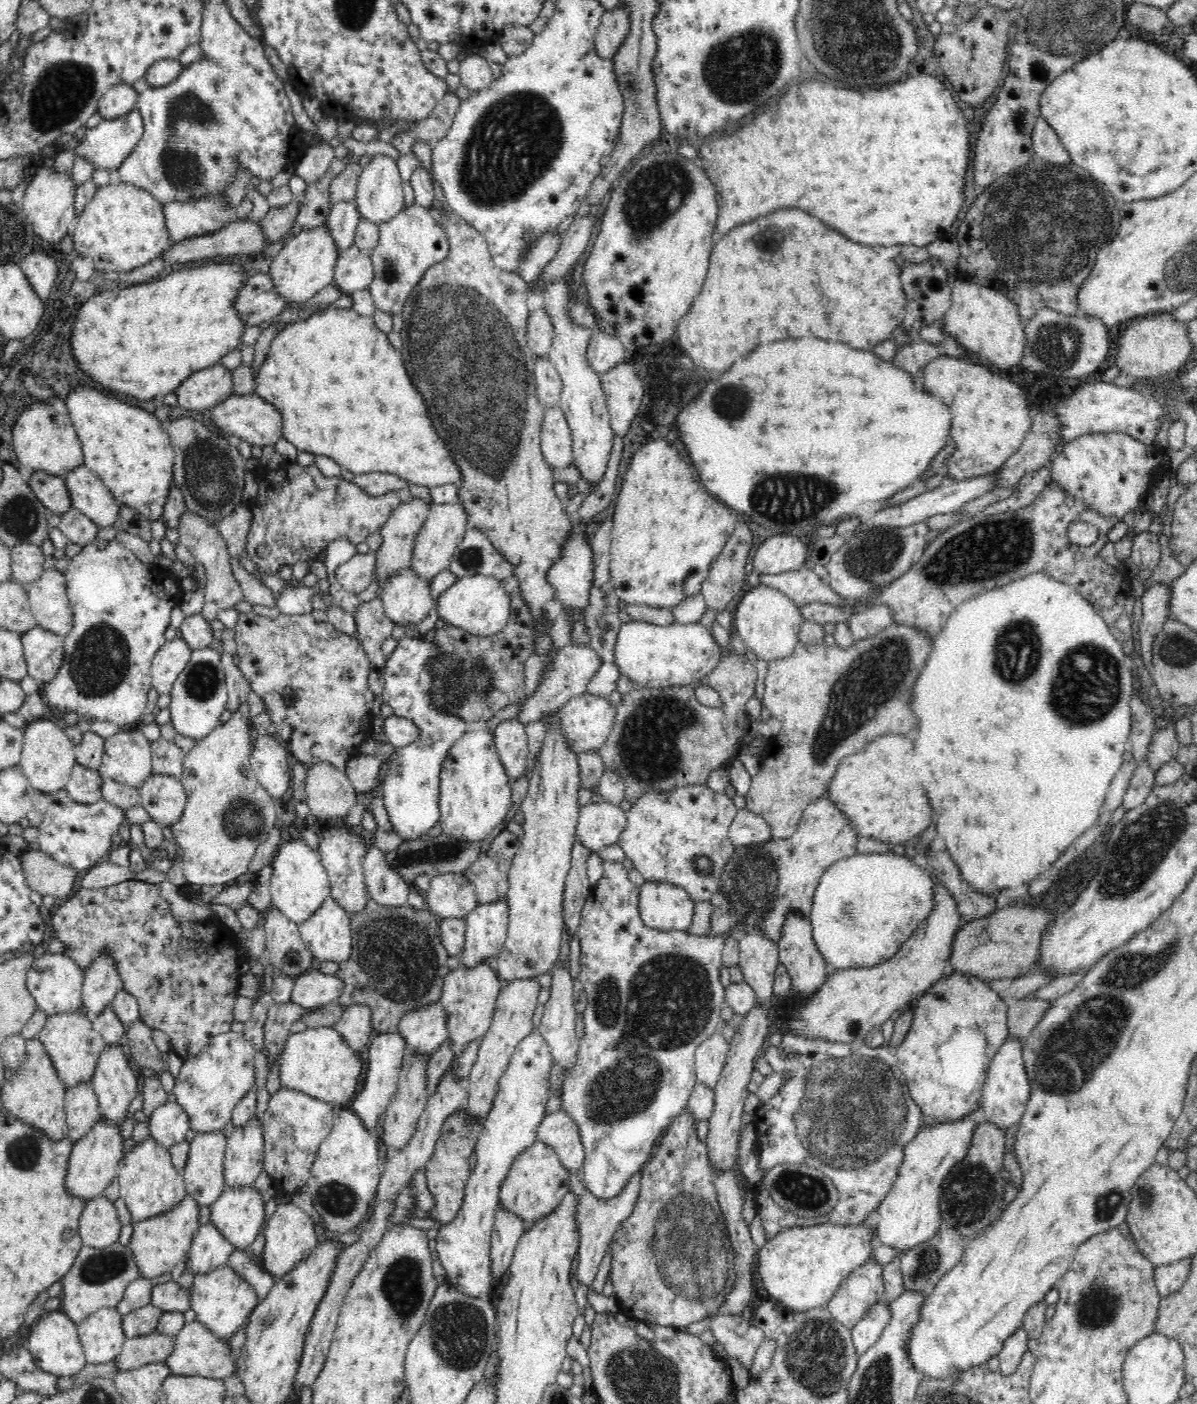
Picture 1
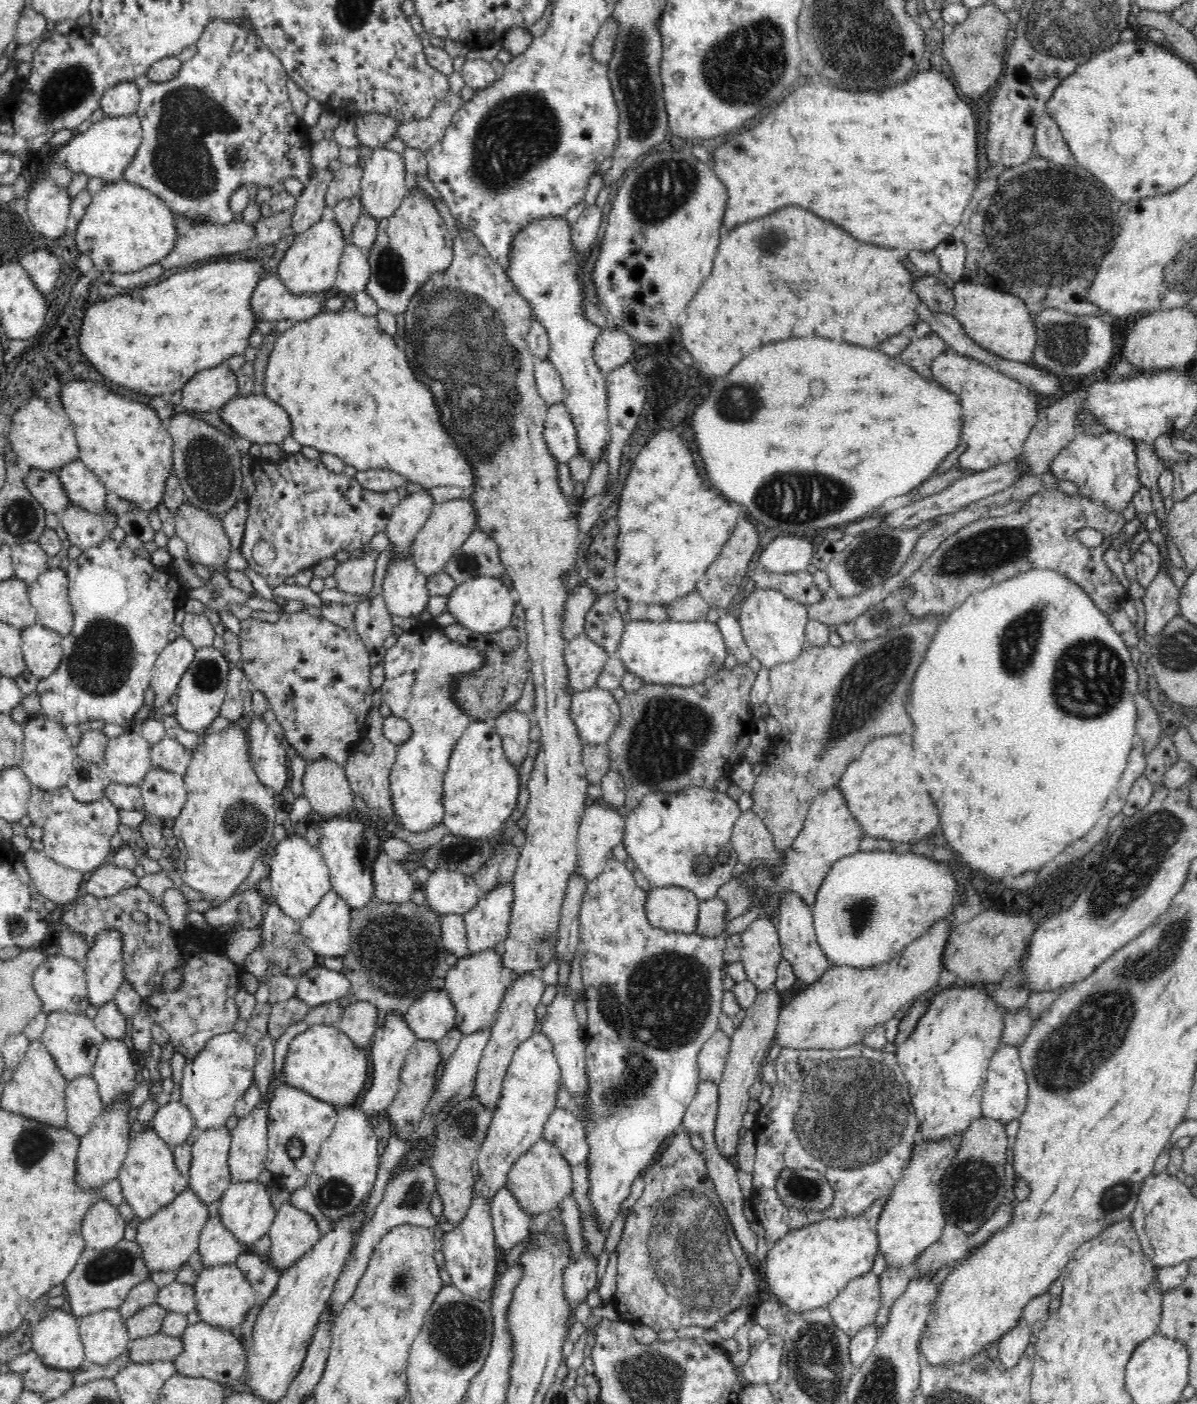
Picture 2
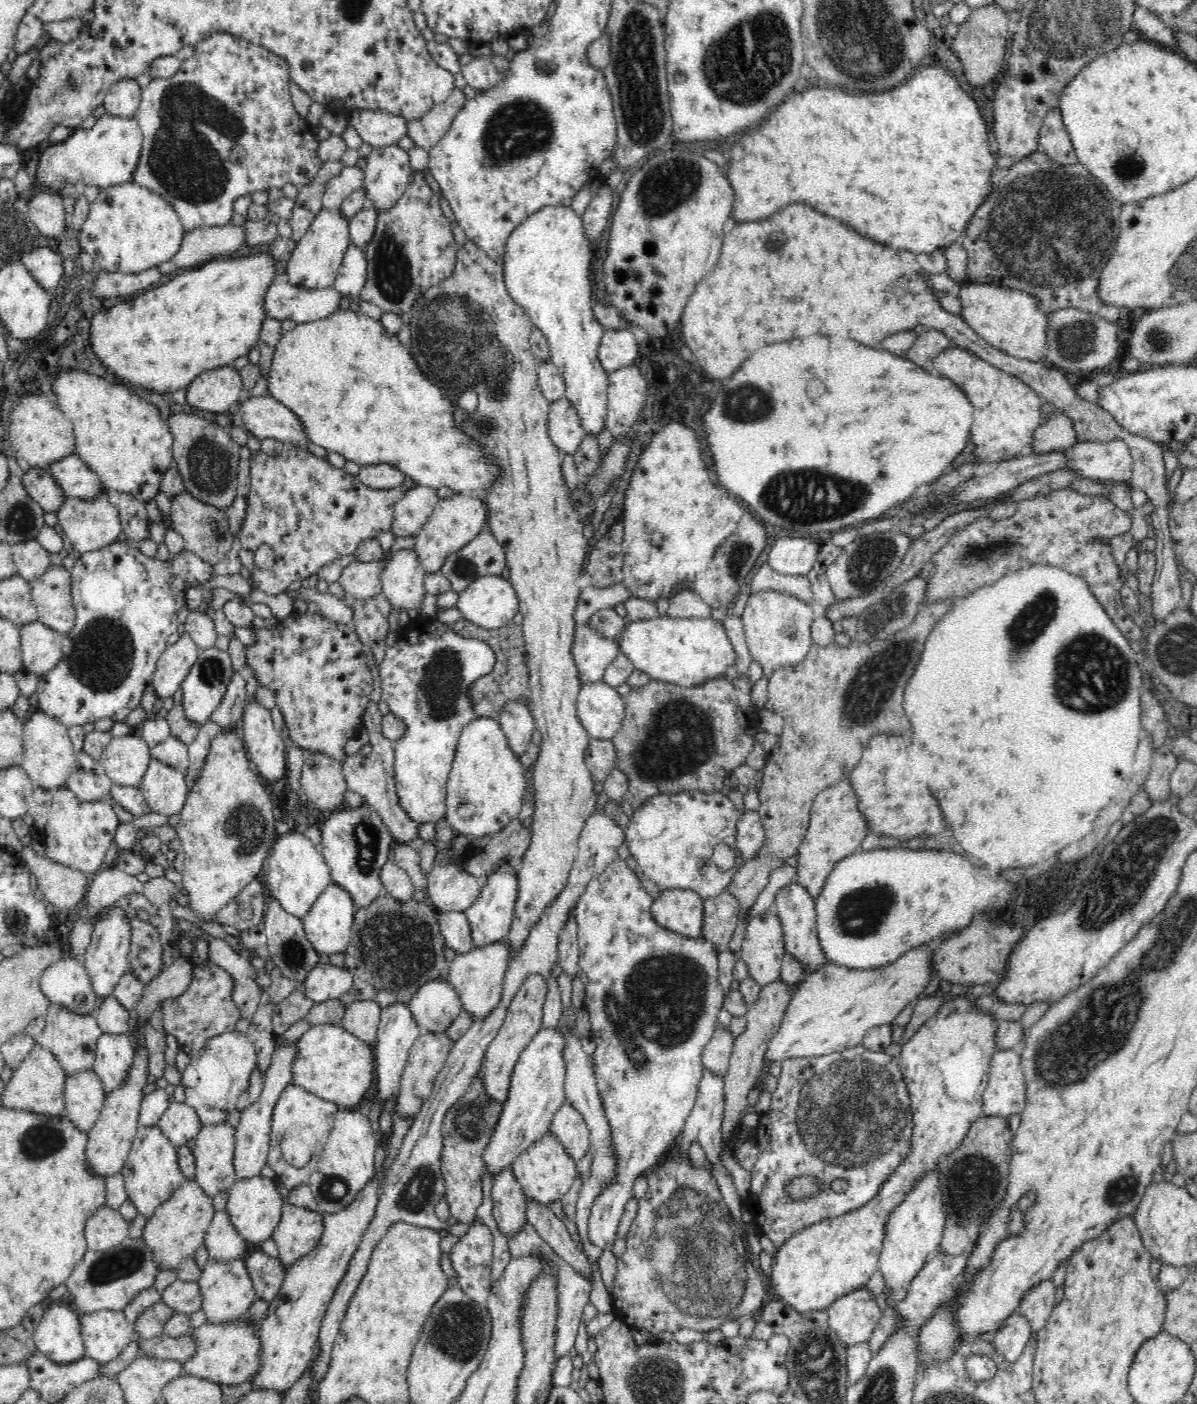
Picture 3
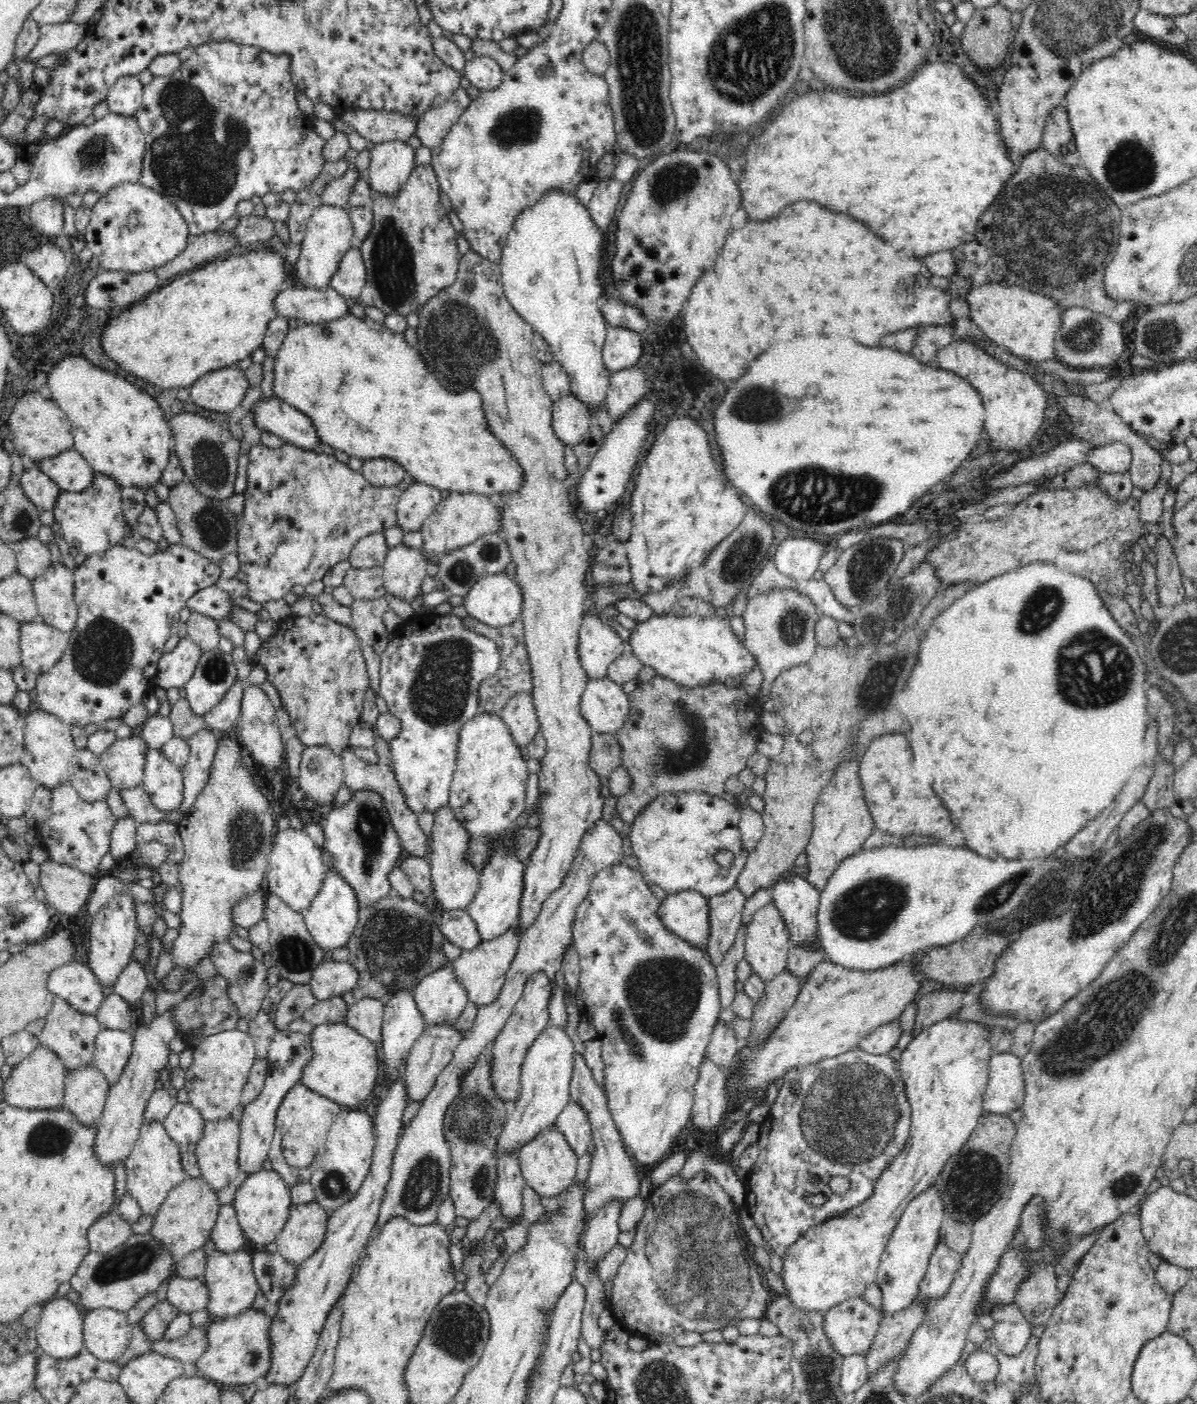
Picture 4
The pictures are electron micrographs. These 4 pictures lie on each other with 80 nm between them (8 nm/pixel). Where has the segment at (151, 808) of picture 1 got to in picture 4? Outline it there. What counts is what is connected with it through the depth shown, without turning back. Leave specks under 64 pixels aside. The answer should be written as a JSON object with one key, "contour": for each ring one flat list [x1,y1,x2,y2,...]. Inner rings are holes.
{"contour":[[147,748,143,775,143,790,157,809,170,813,184,799,184,784,181,768,156,748]]}

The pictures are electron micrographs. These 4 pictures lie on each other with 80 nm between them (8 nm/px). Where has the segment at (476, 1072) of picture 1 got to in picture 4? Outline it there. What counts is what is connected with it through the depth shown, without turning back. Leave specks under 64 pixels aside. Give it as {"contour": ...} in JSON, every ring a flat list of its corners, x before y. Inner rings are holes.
{"contour":[[538,971,532,974,526,981,522,997,515,1004,510,1018,494,1040,490,1079,492,1079,496,1096,503,1101,515,1100,518,1092,520,1092,520,1066,522,1066,526,1052,532,1046,532,1042,549,1025,548,1004,550,1004,552,996,552,981,548,979,546,973]]}

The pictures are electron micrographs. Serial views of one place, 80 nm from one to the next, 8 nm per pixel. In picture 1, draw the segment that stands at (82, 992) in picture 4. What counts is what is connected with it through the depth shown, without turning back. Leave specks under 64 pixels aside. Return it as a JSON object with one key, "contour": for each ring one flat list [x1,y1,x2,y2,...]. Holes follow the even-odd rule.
{"contour":[[38,952,38,957,35,958,30,968,26,970,26,987,30,995,34,998,37,1010,45,1012,47,1016,56,1013,78,1012,82,1004,82,988,84,982,85,970,76,964,74,959,63,955,50,952]]}

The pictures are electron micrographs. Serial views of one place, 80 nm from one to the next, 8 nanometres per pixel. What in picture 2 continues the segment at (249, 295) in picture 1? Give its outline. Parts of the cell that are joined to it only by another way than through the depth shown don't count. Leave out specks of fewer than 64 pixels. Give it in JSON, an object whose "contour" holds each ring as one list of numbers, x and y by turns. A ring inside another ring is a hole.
{"contour":[[264,276,254,288,251,298,256,322,277,322,283,318,291,318,294,322,310,320,324,312,325,305,324,293,297,296,274,276]]}

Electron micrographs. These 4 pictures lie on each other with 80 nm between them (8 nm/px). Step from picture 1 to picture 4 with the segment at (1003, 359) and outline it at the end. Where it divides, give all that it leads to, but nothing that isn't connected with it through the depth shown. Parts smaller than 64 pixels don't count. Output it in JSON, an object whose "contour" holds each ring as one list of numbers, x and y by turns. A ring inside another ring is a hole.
{"contour":[[988,283,974,287,965,300,970,306,970,319,998,347,1026,361,1056,360,1056,334,1062,326,1061,306,1056,300,1034,293,1020,285]]}

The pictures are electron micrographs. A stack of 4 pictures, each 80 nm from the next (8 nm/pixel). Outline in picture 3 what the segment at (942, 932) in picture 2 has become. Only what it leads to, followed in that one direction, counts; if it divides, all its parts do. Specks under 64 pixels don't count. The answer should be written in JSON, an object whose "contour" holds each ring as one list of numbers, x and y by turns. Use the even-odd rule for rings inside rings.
{"contour":[[932,940,910,948,898,960,878,968,858,970,826,962,806,975,782,1015,778,1032,768,1043,763,1074,768,1071,770,1060,782,1063,786,1058,844,1051,862,1044,870,1029,891,1024,906,1004,916,1002,928,987,934,975,931,970,933,950,938,943]]}

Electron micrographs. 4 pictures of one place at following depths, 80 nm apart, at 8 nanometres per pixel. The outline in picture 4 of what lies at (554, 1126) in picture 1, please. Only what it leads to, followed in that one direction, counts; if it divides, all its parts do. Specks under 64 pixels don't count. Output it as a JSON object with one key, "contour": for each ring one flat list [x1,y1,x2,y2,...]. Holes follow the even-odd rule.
{"contour":[[571,1100,558,1114,554,1125,562,1131,576,1155,580,1156,588,1152,592,1142,592,1123,582,1105]]}

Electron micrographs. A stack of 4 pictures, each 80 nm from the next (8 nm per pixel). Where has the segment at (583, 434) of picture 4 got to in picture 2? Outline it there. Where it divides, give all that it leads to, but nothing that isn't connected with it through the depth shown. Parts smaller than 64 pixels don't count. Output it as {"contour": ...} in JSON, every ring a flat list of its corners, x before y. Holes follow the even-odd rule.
{"contour":[[563,402,547,408,543,435,546,437,546,447,550,449,556,463,568,464,569,460,578,454,578,435,574,421]]}

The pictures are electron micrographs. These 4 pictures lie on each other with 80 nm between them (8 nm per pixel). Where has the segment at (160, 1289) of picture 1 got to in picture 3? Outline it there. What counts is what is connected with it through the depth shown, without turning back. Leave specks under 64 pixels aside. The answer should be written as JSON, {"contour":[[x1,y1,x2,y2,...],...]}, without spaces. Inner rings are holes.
{"contour":[[176,1279,161,1294,162,1302,166,1303,176,1313,190,1315,202,1309,202,1295,197,1282,186,1282]]}

